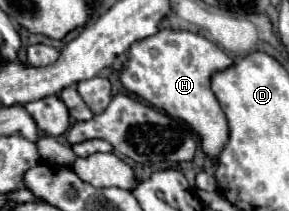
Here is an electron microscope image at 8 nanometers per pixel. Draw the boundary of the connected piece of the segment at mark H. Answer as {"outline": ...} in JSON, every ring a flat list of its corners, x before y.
{"outline":[[163,29,129,49,123,67,119,69,119,79,127,91,143,97,153,107,169,113,169,117,183,119,201,139,201,149,209,157,217,157,229,139,227,117,211,91,211,77,225,67,231,67,233,59,221,51,209,39,189,33]]}

